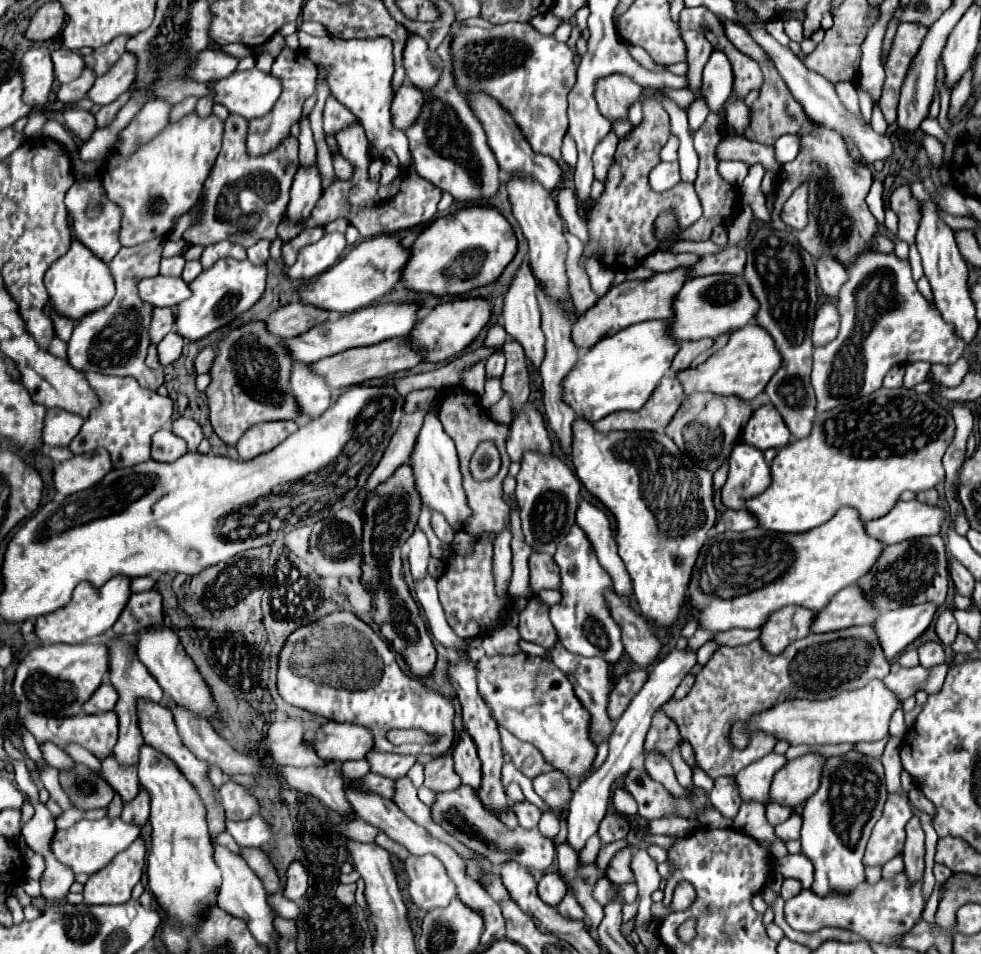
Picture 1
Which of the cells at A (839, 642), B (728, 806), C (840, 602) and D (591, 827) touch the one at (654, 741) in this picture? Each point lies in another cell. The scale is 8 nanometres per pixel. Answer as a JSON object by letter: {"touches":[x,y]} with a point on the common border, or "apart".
{"A":{"touches":[673,720]},"B":"apart","C":"apart","D":{"touches":[648,728]}}

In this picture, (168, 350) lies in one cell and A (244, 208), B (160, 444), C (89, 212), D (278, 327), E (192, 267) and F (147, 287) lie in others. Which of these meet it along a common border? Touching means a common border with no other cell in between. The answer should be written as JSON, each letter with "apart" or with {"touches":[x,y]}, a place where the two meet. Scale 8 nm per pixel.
{"A":"apart","B":"apart","C":"apart","D":"apart","E":"apart","F":"apart"}

